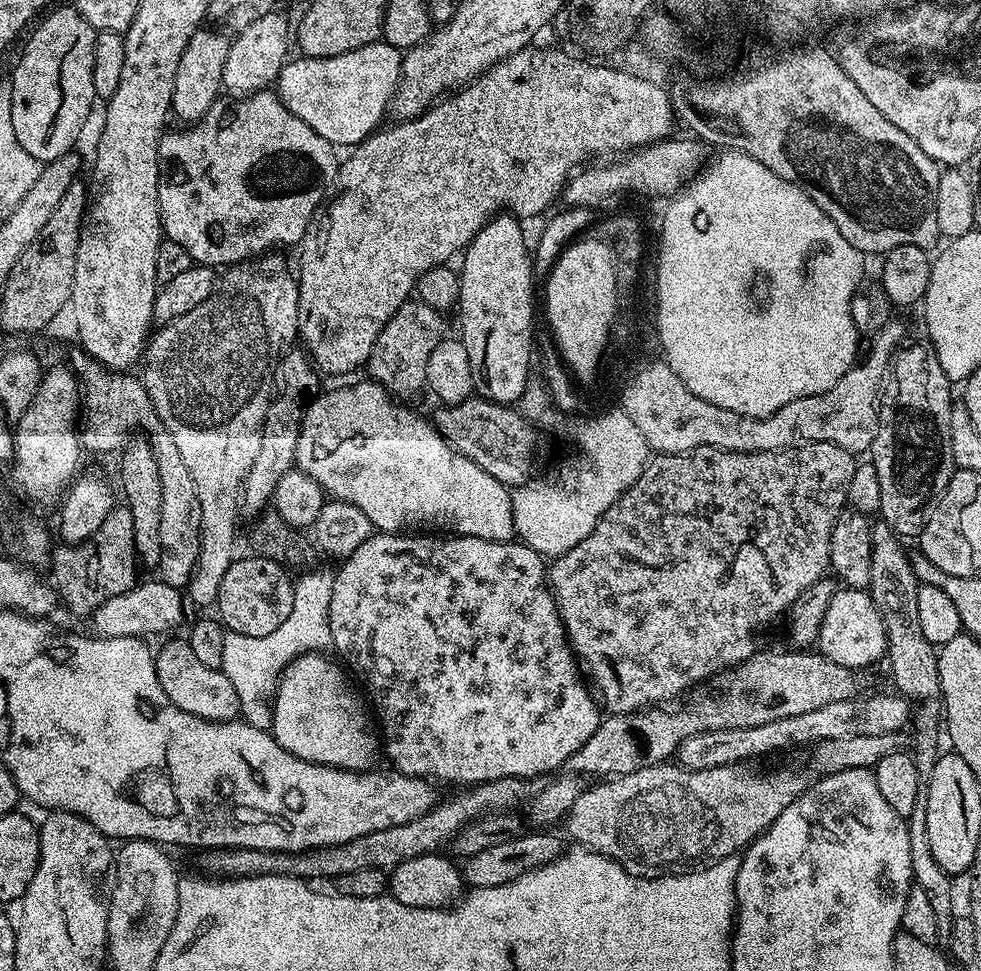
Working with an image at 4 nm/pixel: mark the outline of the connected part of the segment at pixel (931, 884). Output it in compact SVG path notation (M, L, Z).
M882 518L877 519L872 526L872 553L870 554L870 582L867 586L867 593L872 597L874 606L878 606L878 614L882 614L882 626L886 630L886 642L888 651L886 653L886 664L892 667L892 680L896 683L895 691L899 695L911 698L913 701L924 700L914 708L914 728L916 733L910 736L910 752L918 766L917 799L914 808L907 817L908 833L910 834L910 860L913 876L913 883L922 890L926 898L929 899L933 909L934 918L937 919L938 934L940 939L946 940L952 929L952 923L956 917L954 910L954 896L952 894L953 879L944 872L938 862L934 861L934 856L930 851L930 842L926 833L926 807L929 798L929 778L928 775L938 766L938 758L949 755L952 752L952 743L947 727L942 723L942 704L937 697L940 696L940 679L938 678L938 662L936 661L937 649L930 642L926 642L926 634L922 630L918 619L918 590L920 581L917 580L912 569L912 559L909 552L904 550L905 541L897 536L895 530L889 526Z

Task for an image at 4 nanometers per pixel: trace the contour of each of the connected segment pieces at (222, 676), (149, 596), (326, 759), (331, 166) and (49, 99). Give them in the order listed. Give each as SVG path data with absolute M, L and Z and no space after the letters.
M187 639L168 640L159 649L155 649L156 673L162 690L166 690L166 698L174 702L188 714L207 720L234 720L240 716L238 694L234 694L234 686L230 678L219 668L205 666L190 650Z
M153 578L145 582L137 583L135 588L128 592L118 594L98 606L90 617L92 623L91 631L97 637L126 638L127 636L138 636L141 638L153 638L159 632L168 632L176 628L184 620L184 604L186 596L181 589L164 583L159 578Z
M307 652L288 663L287 670L280 675L276 699L272 702L272 737L282 750L306 762L367 772L375 765L372 763L376 755L379 757L382 752L373 713L365 697L352 689L349 673L335 659L328 658L324 654Z
M265 90L256 92L252 96L241 96L231 101L233 104L217 102L212 105L208 113L197 120L195 124L185 127L184 132L165 131L160 137L160 185L158 186L158 206L160 207L160 226L167 239L178 242L190 254L193 262L200 266L207 266L213 270L223 269L225 266L243 264L269 250L280 250L283 244L296 244L308 232L312 224L312 215L321 208L329 195L328 187L335 185L338 180L337 149L322 138L322 134L314 134L302 118L290 114L286 106L280 101L275 91Z
M75 7L54 8L35 25L36 29L31 29L32 37L25 42L24 53L10 79L10 118L14 118L14 134L18 138L18 146L22 146L26 154L41 162L56 160L77 147L76 139L92 112L92 104L97 103L94 90L94 38L97 31L90 26L90 22L86 22L86 18L77 14Z

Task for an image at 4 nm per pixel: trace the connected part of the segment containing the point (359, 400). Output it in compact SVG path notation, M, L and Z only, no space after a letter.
M364 378L361 384L356 384L353 388L336 388L333 392L328 392L328 390L321 391L320 395L309 403L300 423L295 467L299 471L310 474L310 478L314 478L314 482L322 485L325 493L331 499L350 502L354 506L358 506L358 510L362 510L362 514L366 514L366 518L370 518L373 529L381 532L404 534L409 530L424 529L454 536L486 538L487 540L512 540L516 530L514 514L512 513L512 492L509 491L505 484L498 482L498 478L490 478L490 474L486 474L486 470L482 470L482 466L478 466L478 462L470 462L470 458L453 452L448 441L438 431L431 419L423 420L418 413L411 412L410 409L403 408L400 404L403 403L393 399L381 384L375 383L368 378Z

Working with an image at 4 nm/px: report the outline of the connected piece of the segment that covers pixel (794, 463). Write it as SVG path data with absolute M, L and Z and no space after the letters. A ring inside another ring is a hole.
M830 442L802 444L799 448L784 448L781 452L727 452L721 448L695 448L692 452L682 452L678 456L653 455L644 465L644 472L638 482L634 482L634 486L630 486L630 490L623 492L614 506L606 510L596 529L582 538L578 546L555 557L546 568L546 583L552 589L560 621L568 633L568 643L572 645L577 661L586 665L587 675L596 679L595 691L606 708L608 703L607 711L619 714L638 712L649 706L667 705L667 700L682 695L687 688L695 689L709 678L749 660L758 648L752 635L763 624L779 616L781 619L792 607L798 594L802 594L804 588L814 586L814 582L821 580L829 571L830 526L845 511L850 478L854 478L857 463L853 453Z

